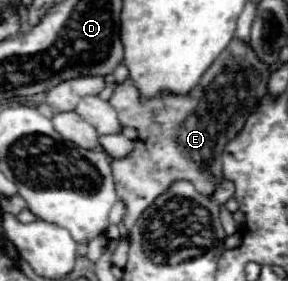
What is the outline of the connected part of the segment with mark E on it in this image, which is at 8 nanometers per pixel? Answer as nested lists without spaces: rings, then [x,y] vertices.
[[[232,40],[188,94],[158,92],[144,100],[130,78],[116,84],[110,104],[114,104],[124,126],[134,126],[140,132],[134,152],[122,160],[112,160],[116,192],[126,204],[126,228],[132,228],[134,220],[174,180],[190,180],[204,196],[214,192],[224,180],[220,152],[242,130],[246,116],[260,104],[268,76],[268,68],[250,52],[250,46]]]

